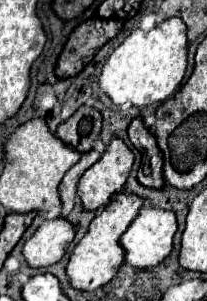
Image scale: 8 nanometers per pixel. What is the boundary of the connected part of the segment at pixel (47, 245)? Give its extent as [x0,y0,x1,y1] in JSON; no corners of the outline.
[23,219,75,267]

